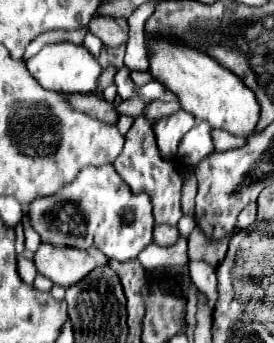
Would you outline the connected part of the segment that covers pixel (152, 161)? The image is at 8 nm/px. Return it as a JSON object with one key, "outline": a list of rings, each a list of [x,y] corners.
{"outline":[[[144,116],[136,118],[132,128],[128,130],[124,150],[116,158],[114,168],[128,186],[148,192],[152,206],[154,206],[154,222],[156,224],[170,224],[170,226],[178,224],[178,220],[182,218],[180,192],[182,192],[182,184],[184,184],[184,180],[180,178],[180,166],[178,166],[178,160],[164,160],[160,156],[152,126]]]}

